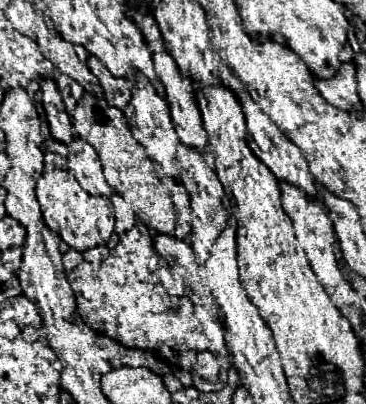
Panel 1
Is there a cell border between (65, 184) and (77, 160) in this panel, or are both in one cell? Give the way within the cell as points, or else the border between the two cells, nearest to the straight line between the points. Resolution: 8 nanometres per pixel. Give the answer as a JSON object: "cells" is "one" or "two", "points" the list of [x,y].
{"cells":"two","points":[[68,168],[83,191],[89,192],[91,195],[107,195]]}

